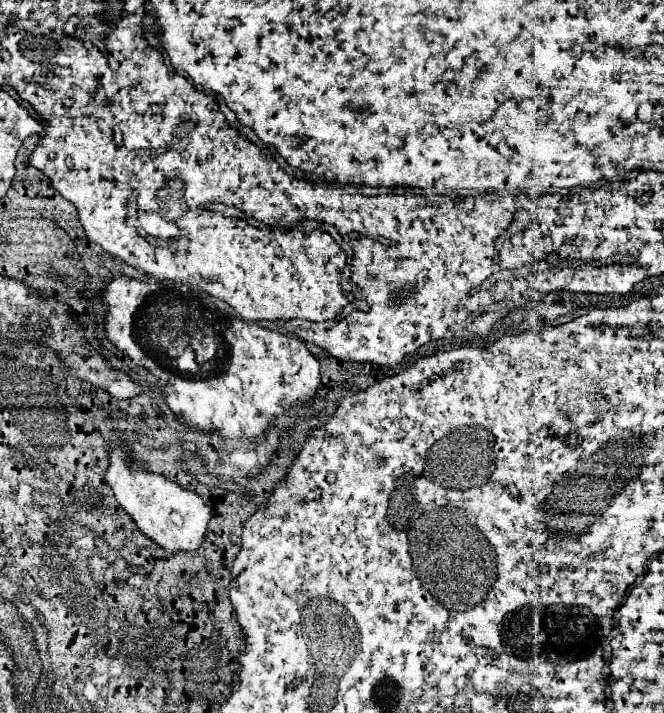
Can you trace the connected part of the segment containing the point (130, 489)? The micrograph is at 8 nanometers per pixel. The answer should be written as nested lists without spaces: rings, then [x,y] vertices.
[[[112,446],[106,482],[112,486],[118,504],[136,522],[138,530],[168,554],[194,552],[200,548],[208,530],[210,508],[196,492],[188,492],[160,474],[150,474],[144,470],[144,466],[134,466],[132,462],[128,462],[128,456],[120,446]]]

